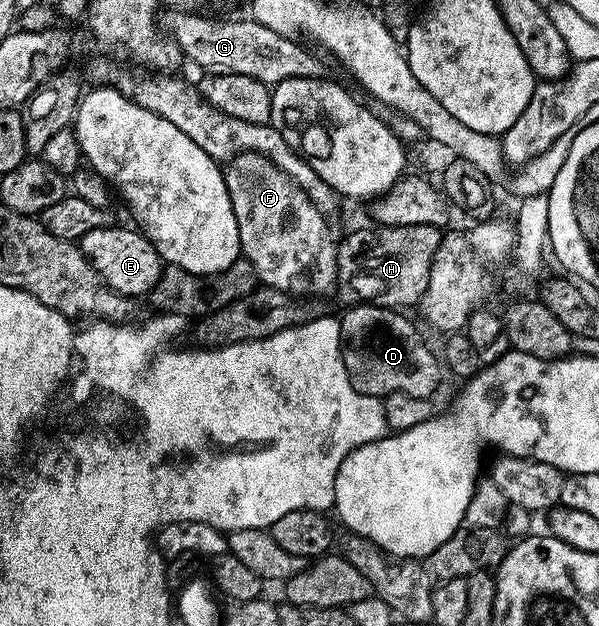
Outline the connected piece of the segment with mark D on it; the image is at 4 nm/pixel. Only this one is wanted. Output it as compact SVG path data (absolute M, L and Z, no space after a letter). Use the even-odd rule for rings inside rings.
M357 303L351 307L343 310L344 314L339 314L338 320L340 323L340 350L342 351L342 359L346 363L346 371L350 375L350 383L354 383L354 387L360 393L365 393L371 397L385 398L395 393L401 393L402 395L414 395L415 397L427 397L433 396L432 392L440 385L440 373L442 374L442 361L439 356L436 357L432 354L432 349L426 342L420 338L420 333L403 317L403 312L397 311L392 307L385 307L380 303Z

